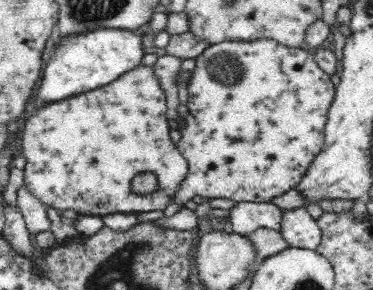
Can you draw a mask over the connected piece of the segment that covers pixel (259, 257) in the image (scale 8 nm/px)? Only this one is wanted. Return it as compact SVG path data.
M258 227L248 237L248 244L252 249L252 260L249 262L247 269L259 269L260 263L281 253L286 249L285 243L281 239L279 232L267 227Z

